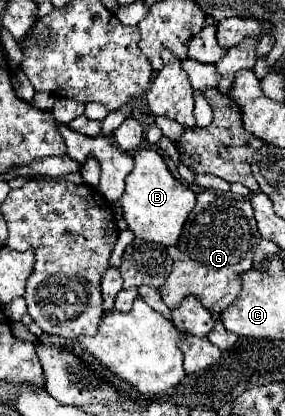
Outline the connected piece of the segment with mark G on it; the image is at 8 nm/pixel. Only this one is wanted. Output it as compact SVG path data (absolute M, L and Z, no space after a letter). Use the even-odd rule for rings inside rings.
M215 191L197 193L197 203L189 213L181 239L175 247L169 247L173 259L173 271L159 287L161 299L169 309L181 305L189 295L197 297L209 311L221 313L241 291L241 273L253 265L253 251L261 241L253 207L247 199L233 199Z

